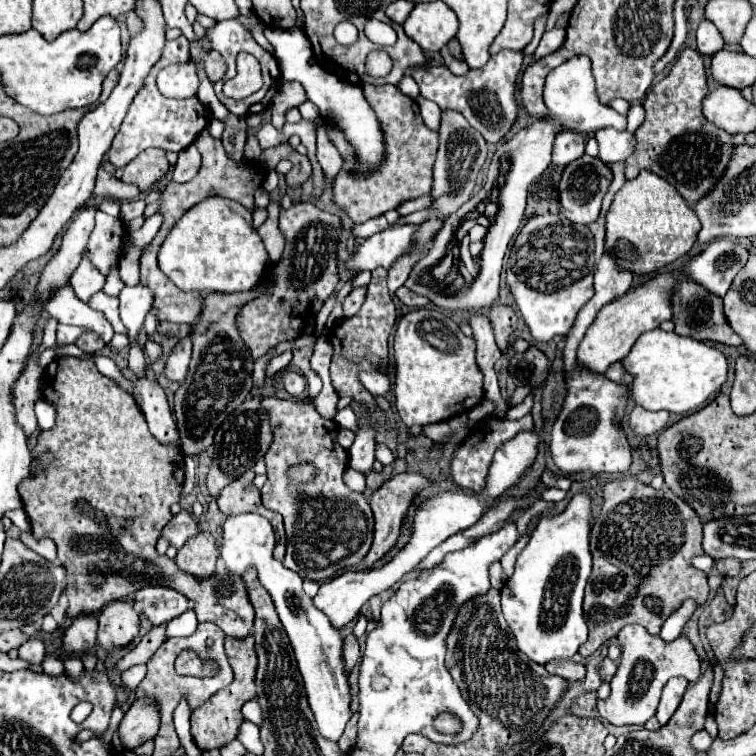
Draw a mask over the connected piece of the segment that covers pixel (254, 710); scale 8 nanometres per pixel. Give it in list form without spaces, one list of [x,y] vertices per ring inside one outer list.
[[[250,700],[250,702],[246,702],[246,704],[244,704],[244,708],[242,708],[242,714],[244,714],[244,718],[246,718],[246,720],[250,720],[250,722],[252,722],[252,724],[256,724],[256,726],[260,726],[260,724],[264,722],[258,700]]]

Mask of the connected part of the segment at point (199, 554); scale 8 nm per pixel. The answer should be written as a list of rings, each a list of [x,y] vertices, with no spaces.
[[[202,531],[192,537],[178,550],[174,562],[184,572],[190,572],[199,579],[207,578],[216,571],[216,563],[220,556],[216,540],[209,531]]]

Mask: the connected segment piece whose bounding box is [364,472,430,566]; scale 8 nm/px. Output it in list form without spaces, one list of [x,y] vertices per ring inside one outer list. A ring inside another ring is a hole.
[[[404,472],[404,474],[392,476],[388,482],[384,482],[384,484],[372,494],[370,506],[372,506],[372,512],[374,512],[376,526],[374,526],[374,542],[372,542],[372,548],[370,548],[370,552],[366,554],[366,558],[364,558],[364,562],[366,562],[368,566],[372,566],[376,560],[380,560],[380,558],[396,544],[396,540],[398,540],[398,536],[400,536],[400,526],[402,526],[404,516],[406,516],[406,510],[408,510],[408,506],[412,504],[412,496],[416,494],[416,490],[426,488],[426,486],[430,486],[430,482],[428,482],[424,476]]]

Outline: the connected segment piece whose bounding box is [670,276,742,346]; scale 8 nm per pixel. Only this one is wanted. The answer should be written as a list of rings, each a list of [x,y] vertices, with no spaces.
[[[686,276],[682,282],[678,282],[674,286],[670,302],[672,302],[672,322],[674,322],[676,334],[690,336],[700,342],[712,340],[712,342],[720,342],[726,346],[740,346],[742,344],[740,336],[730,328],[730,324],[722,312],[722,298],[712,296],[712,292],[708,292],[706,288],[700,288],[700,284],[696,284],[690,276]]]

